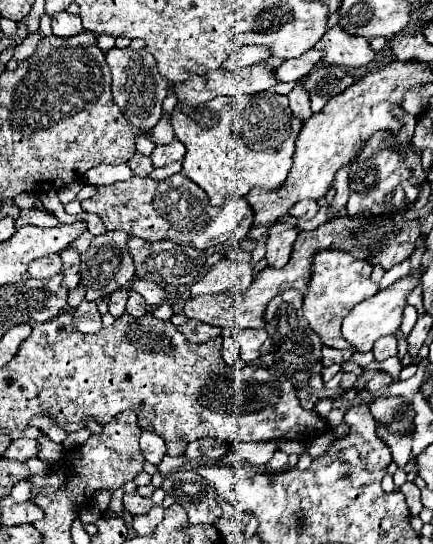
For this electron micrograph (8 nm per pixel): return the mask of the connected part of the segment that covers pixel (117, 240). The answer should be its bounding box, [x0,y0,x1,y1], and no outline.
[81,231,133,301]

